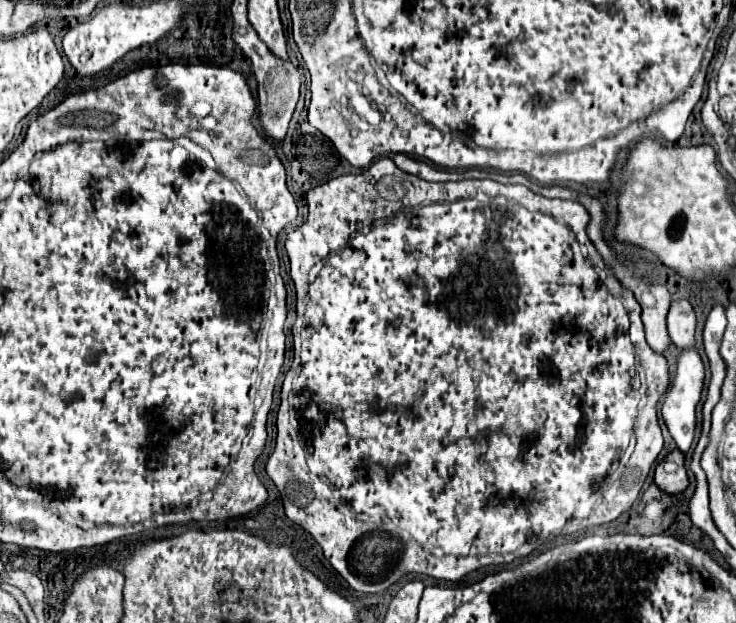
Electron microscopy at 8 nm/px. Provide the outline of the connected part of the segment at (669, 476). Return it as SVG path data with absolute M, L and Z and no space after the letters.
M673 450L663 462L659 462L659 466L655 468L655 484L669 496L681 494L689 486L685 456L679 450Z

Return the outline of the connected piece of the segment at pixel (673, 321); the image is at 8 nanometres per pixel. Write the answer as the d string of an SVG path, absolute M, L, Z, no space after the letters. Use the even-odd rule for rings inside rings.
M673 300L667 316L667 328L673 344L683 348L695 348L695 312L687 300Z

